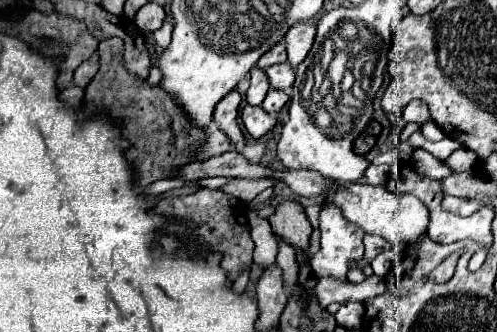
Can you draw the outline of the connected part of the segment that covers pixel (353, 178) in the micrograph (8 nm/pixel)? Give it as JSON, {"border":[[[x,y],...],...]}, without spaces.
{"border":[[[303,62],[303,66],[295,70],[297,80],[291,92],[289,122],[283,126],[283,134],[277,144],[277,156],[281,158],[281,164],[289,170],[291,168],[293,170],[299,170],[299,168],[315,170],[323,178],[337,180],[339,186],[345,186],[347,182],[355,184],[365,176],[365,170],[369,168],[369,160],[353,152],[353,142],[359,134],[343,134],[343,138],[327,138],[327,134],[323,134],[323,130],[319,130],[319,126],[311,122],[311,114],[307,114],[307,110],[303,110],[303,102],[299,102],[299,86],[303,86],[303,70],[307,70],[307,62]]]}

